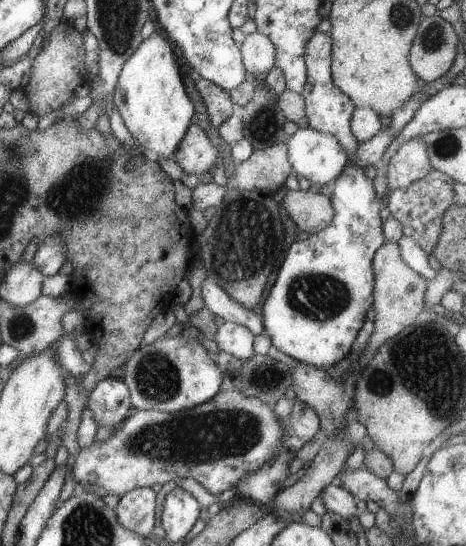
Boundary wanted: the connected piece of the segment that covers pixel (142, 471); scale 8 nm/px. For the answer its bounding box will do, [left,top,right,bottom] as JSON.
[72,390,284,497]

